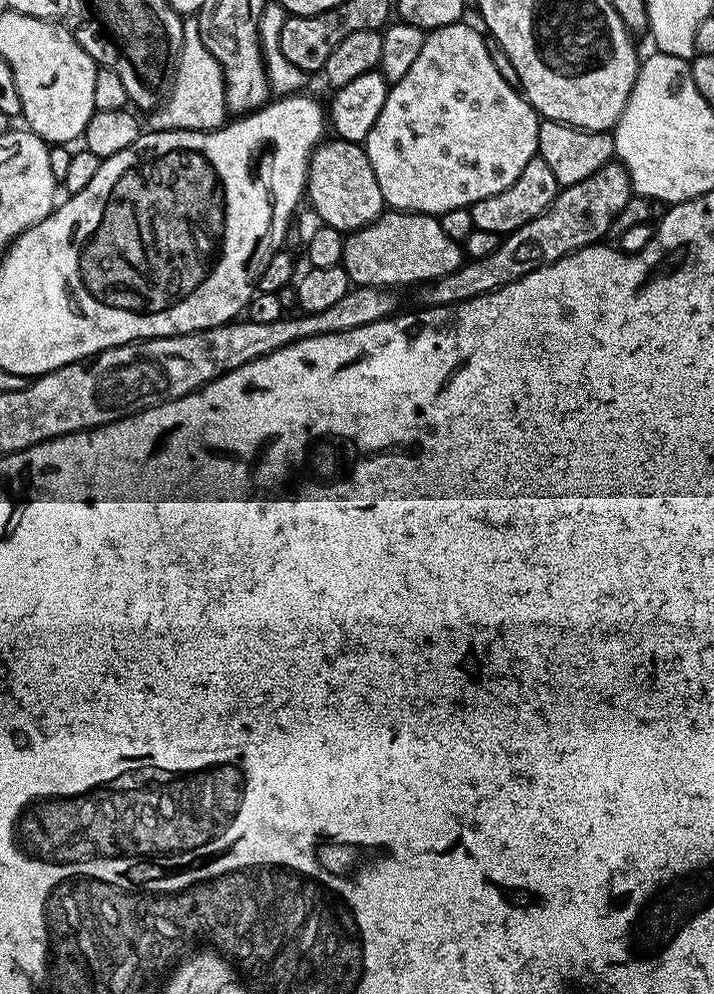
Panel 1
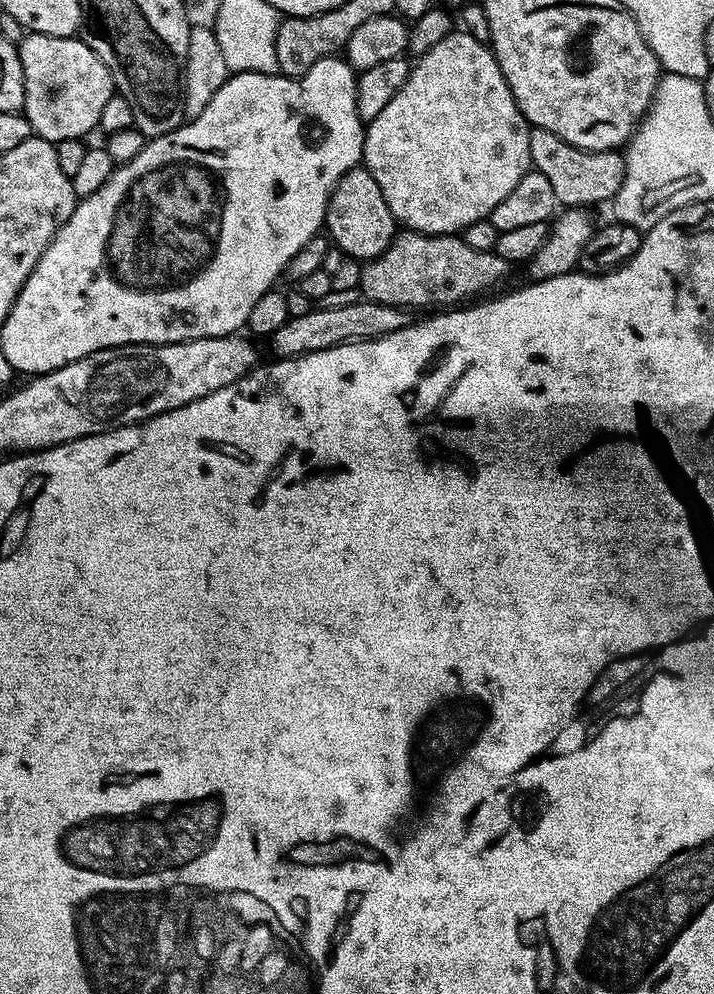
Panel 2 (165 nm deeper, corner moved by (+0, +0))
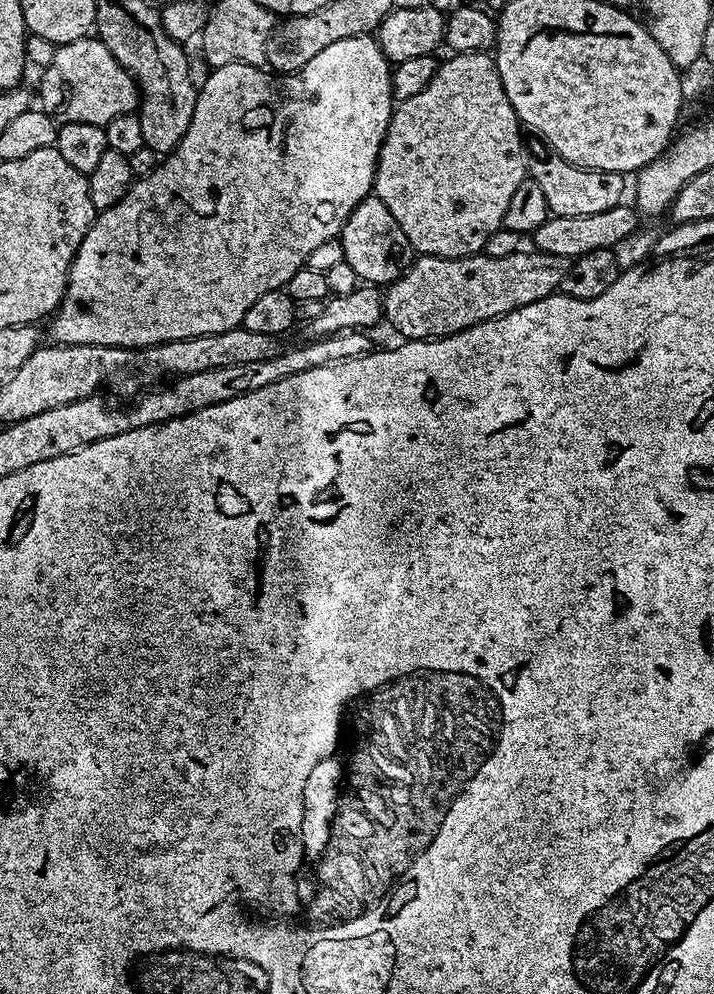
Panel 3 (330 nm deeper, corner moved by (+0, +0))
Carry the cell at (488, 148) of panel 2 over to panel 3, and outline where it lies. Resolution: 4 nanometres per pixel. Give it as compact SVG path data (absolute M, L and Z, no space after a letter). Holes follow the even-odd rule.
M457 52L447 57L449 60L437 67L434 78L430 78L430 86L422 90L422 94L414 94L414 98L406 98L395 105L384 141L380 147L380 157L376 163L376 183L374 194L382 202L386 202L386 210L394 214L394 222L402 226L402 234L412 243L417 253L429 256L475 256L483 253L486 238L502 227L506 206L510 206L510 198L514 190L522 186L528 176L529 153L526 151L526 140L520 137L522 125L516 116L514 106L510 106L510 98L506 98L506 90L502 86L502 78L498 74L495 59L488 52Z

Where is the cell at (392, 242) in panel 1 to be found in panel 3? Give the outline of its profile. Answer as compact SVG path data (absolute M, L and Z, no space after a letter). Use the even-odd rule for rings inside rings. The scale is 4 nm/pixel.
M521 250L507 258L420 254L393 284L383 289L382 316L404 340L453 336L478 322L510 314L553 295L571 268L571 260L535 250Z

